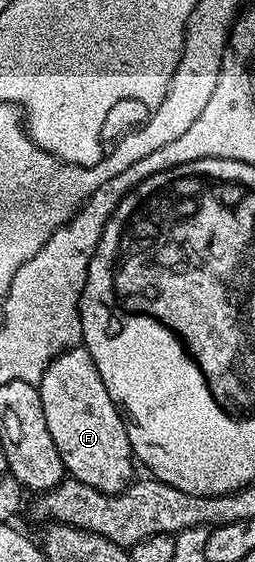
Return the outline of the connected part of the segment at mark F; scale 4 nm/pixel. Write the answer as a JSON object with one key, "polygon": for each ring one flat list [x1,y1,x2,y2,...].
{"polygon":[[79,344,53,358,37,387,40,404,44,404,44,420,48,420,48,432,52,432,52,444,56,444,56,452,60,452,67,475,105,494,122,493,135,477,134,450,128,440,126,421,112,396,108,396,108,388,104,388,104,380,100,380,100,372,86,347]]}

